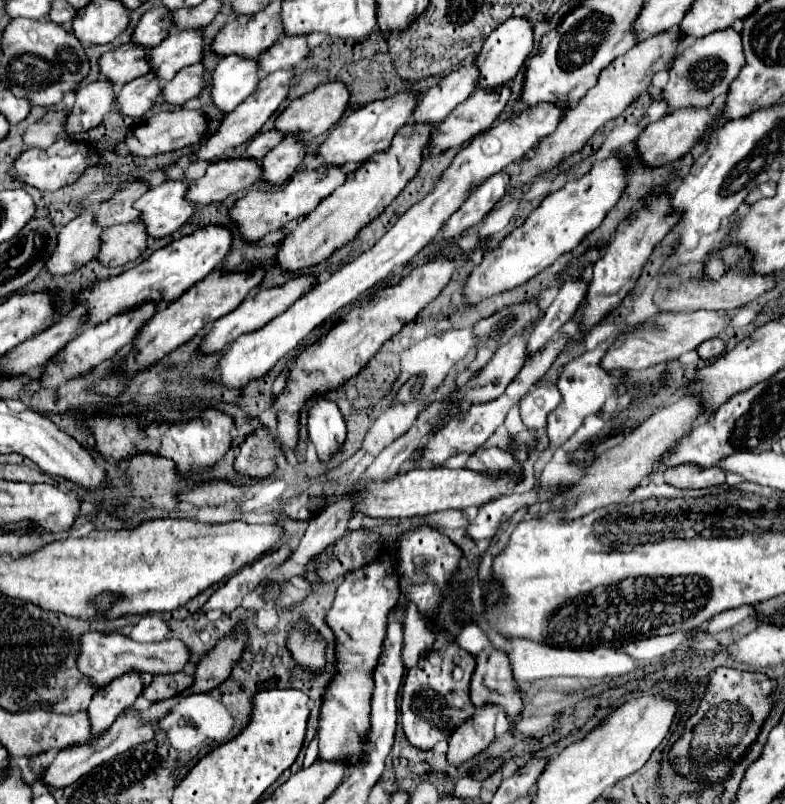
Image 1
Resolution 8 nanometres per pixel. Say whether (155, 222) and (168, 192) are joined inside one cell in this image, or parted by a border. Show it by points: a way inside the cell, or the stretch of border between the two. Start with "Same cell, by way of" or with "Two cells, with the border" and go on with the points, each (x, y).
Same cell, by way of (150, 209)

